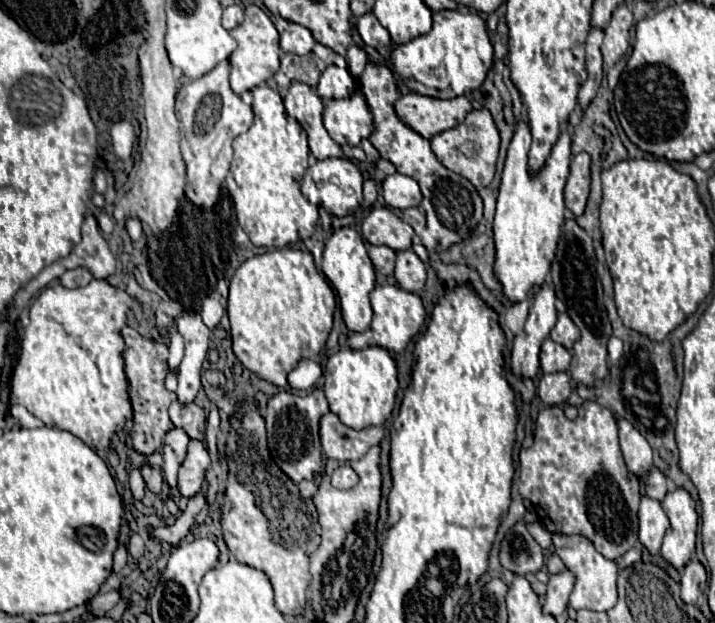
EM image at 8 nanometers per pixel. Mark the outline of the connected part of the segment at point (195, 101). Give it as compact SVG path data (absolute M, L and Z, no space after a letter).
M221 62L217 64L211 72L203 74L197 80L189 80L183 84L181 92L179 92L179 122L181 122L181 154L183 160L187 164L187 188L193 190L195 198L189 196L189 200L195 206L203 206L203 208L211 208L217 198L219 198L219 190L221 190L221 182L225 180L227 172L229 172L229 164L233 158L233 148L231 142L241 134L247 132L251 122L253 122L253 112L251 106L247 106L229 86L229 62Z

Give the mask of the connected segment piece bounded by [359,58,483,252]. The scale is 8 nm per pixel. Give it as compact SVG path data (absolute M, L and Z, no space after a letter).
M369 58L365 70L359 78L359 86L367 100L369 110L373 114L375 130L369 136L371 144L377 148L381 158L395 164L399 174L415 178L423 192L421 204L417 208L403 210L401 218L415 230L415 234L421 238L423 246L429 252L441 252L441 250L449 248L451 244L465 240L471 234L471 230L479 224L479 220L483 218L483 200L477 194L477 190L473 188L473 184L467 178L463 178L463 176L447 170L443 164L439 164L439 160L431 152L429 140L415 134L411 128L407 128L397 118L393 104L401 94L397 92L397 82L387 66L379 66Z

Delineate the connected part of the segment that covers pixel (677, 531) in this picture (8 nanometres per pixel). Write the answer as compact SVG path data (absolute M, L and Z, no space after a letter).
M683 488L667 492L663 498L663 508L671 520L671 528L665 532L661 546L661 556L681 570L695 552L695 532L697 532L697 512L695 500Z

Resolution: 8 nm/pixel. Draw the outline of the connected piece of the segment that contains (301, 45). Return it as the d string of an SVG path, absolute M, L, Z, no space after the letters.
M275 18L275 28L281 36L281 48L285 52L293 52L293 54L309 54L313 50L315 38L311 36L311 32L301 26L295 24L291 20L283 20L283 18Z

